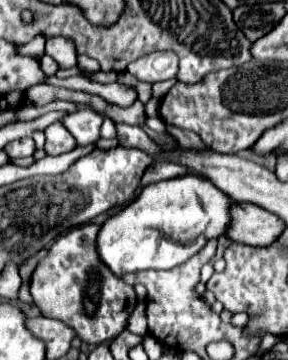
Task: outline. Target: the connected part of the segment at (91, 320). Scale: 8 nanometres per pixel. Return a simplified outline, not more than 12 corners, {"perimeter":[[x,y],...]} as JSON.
{"perimeter":[[99,225],[67,231],[31,279],[41,315],[83,343],[125,329],[133,287],[95,251]]}

